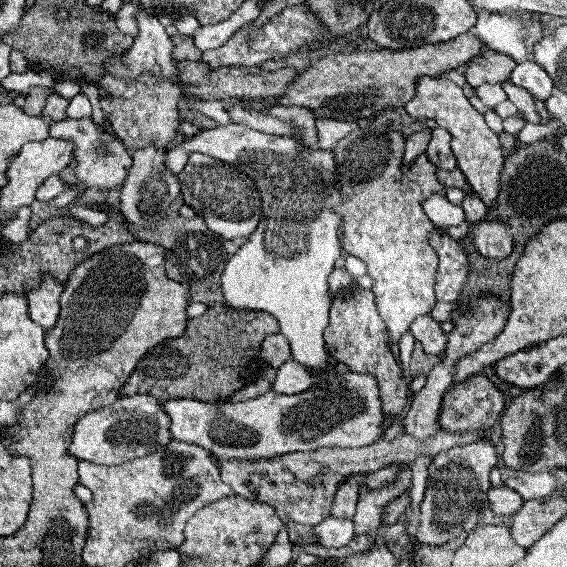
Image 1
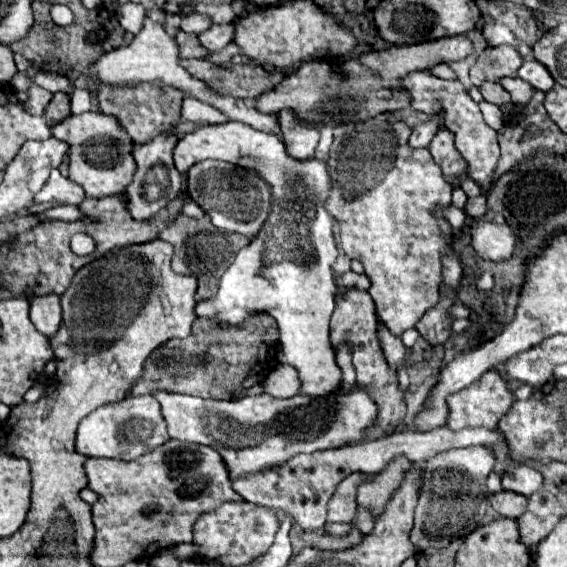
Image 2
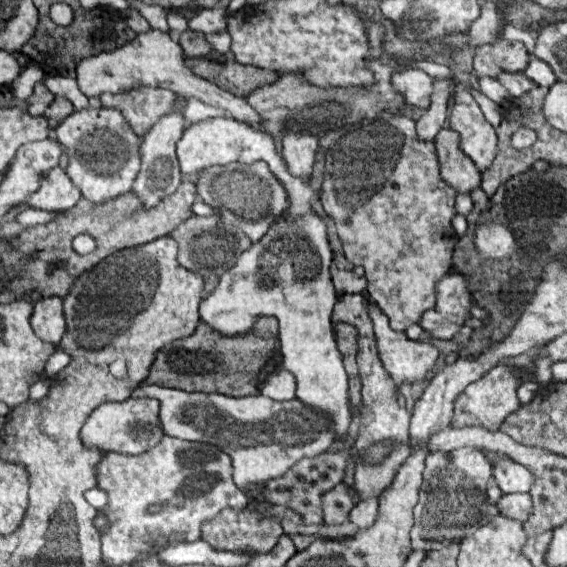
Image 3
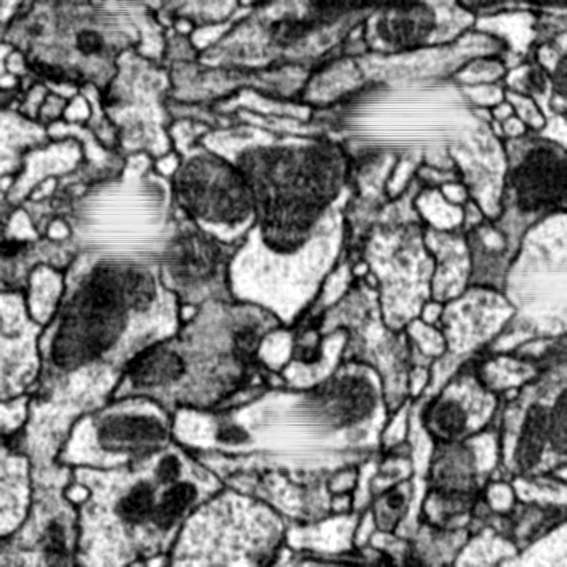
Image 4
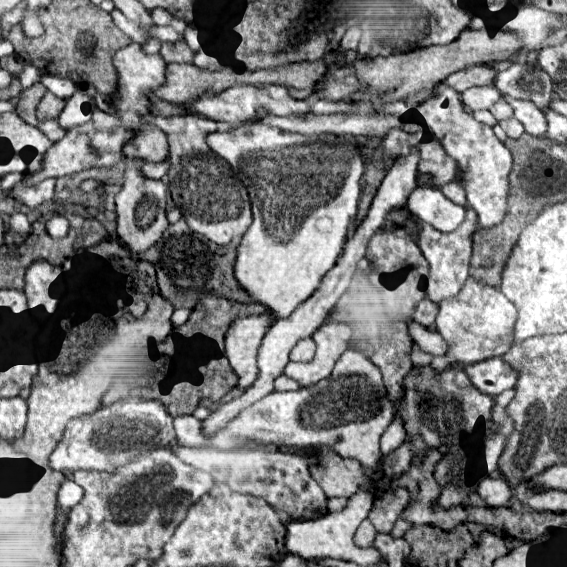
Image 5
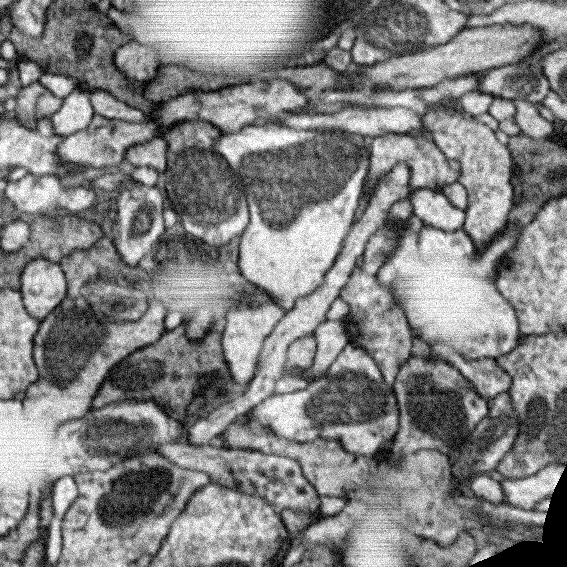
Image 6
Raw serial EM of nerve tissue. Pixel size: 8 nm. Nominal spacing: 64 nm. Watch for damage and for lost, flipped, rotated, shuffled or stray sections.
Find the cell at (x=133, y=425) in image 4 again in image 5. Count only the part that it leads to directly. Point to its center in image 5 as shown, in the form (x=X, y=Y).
(x=128, y=429)

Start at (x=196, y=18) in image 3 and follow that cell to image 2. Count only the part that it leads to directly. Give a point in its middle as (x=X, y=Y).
(x=197, y=24)

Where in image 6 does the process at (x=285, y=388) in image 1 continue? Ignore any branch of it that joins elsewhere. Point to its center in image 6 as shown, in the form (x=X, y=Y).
(x=332, y=335)

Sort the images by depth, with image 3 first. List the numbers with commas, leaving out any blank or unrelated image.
3, 2, 1, 4, 5, 6

